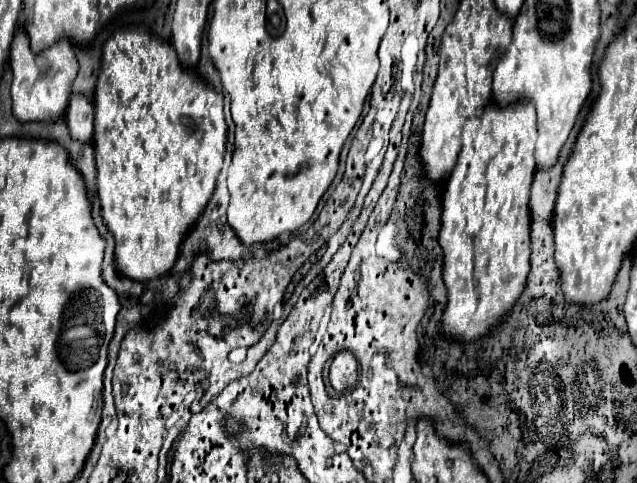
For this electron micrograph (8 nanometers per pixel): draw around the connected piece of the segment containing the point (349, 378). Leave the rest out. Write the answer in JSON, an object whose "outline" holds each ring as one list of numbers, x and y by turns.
{"outline":[[340,351,336,353,336,357,330,363,330,385,336,391,344,391,352,385,356,385,358,381,358,363,356,357,350,351]]}

